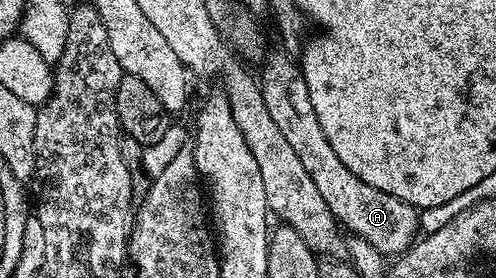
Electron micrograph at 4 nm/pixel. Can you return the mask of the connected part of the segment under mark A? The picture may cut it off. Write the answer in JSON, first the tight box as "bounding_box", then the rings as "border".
{"bounding_box":[260,51,420,258],"border":[[[267,51],[265,60],[261,61],[262,76],[260,75],[260,87],[264,106],[268,106],[268,114],[276,126],[280,126],[280,134],[288,138],[288,143],[292,145],[292,150],[296,153],[296,158],[300,158],[304,170],[316,182],[316,190],[320,190],[320,198],[328,206],[328,210],[333,214],[339,225],[346,227],[349,233],[364,238],[364,242],[372,242],[376,250],[380,250],[387,258],[397,257],[406,251],[414,243],[420,232],[420,212],[412,207],[408,202],[396,198],[392,194],[384,194],[384,190],[376,190],[376,186],[368,186],[368,182],[360,182],[340,158],[336,158],[336,150],[328,146],[328,138],[324,138],[324,130],[320,130],[320,118],[316,118],[316,110],[312,106],[312,98],[308,94],[308,82],[304,82],[304,74],[299,61],[294,60],[286,52]]]}

